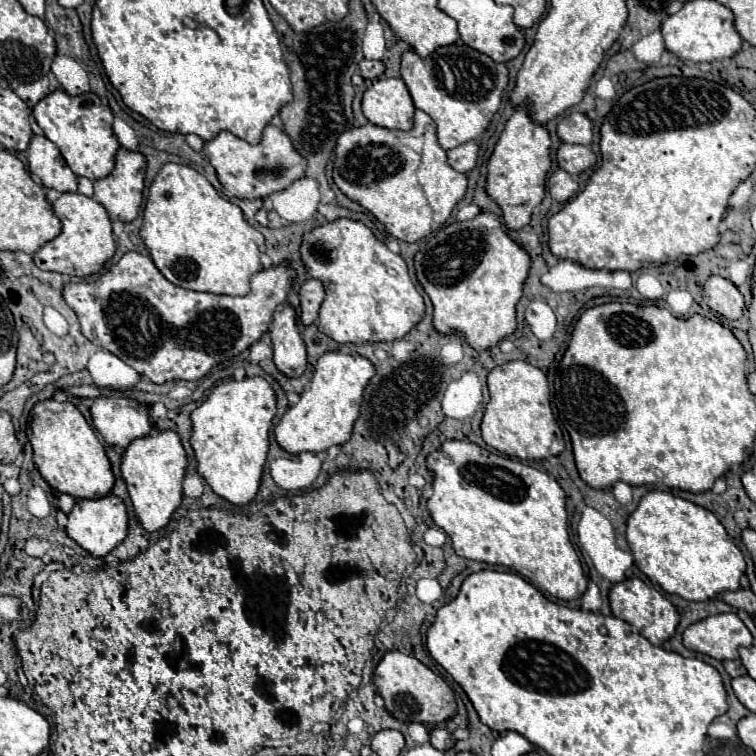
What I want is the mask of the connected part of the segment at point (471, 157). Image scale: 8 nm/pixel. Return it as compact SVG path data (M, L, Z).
M475 141L463 143L451 151L447 151L449 155L449 165L461 173L469 173L475 165L477 165L477 157L479 157L479 145Z

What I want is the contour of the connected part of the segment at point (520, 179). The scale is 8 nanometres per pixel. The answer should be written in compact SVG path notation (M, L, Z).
M527 103L509 117L487 165L487 191L503 209L503 219L509 229L521 229L529 223L533 209L543 201L545 179L551 169L549 131L531 119L529 107L531 105Z

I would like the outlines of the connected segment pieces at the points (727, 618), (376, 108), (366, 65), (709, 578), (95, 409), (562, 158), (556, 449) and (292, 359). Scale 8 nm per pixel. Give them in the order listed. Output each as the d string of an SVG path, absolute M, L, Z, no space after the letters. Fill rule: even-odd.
M719 613L685 629L683 645L717 661L725 661L739 659L737 649L751 647L753 635L735 613Z
M381 77L363 93L363 113L373 125L411 131L415 105L401 77Z
M363 59L359 63L359 71L361 71L361 77L363 79L377 79L383 71L385 71L385 65L381 61L373 61L373 59Z
M651 491L641 499L639 507L627 519L627 543L635 557L635 565L653 583L659 583L663 591L679 595L685 601L709 601L723 591L737 591L739 579L745 573L743 553L733 545L719 519L711 511L667 491Z
M101 395L91 405L93 427L113 447L127 447L133 439L149 435L149 411L129 397Z
M563 143L557 151L557 163L571 175L579 175L591 169L597 163L597 155L591 151L589 145L569 145Z
M511 361L495 367L487 385L491 401L481 421L481 435L487 445L521 461L547 459L565 449L562 430L551 409L549 383L541 369L525 361Z
M283 305L271 323L273 361L279 371L289 377L299 377L307 369L307 347L297 329L297 313L291 305Z

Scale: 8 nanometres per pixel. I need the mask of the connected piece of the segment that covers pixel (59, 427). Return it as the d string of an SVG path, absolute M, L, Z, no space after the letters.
M47 399L39 401L31 413L33 417L29 441L33 445L35 465L41 477L51 485L51 489L67 493L75 499L105 497L115 483L111 461L105 453L103 443L97 439L95 431L81 415L81 411L71 401L59 403L55 399Z

